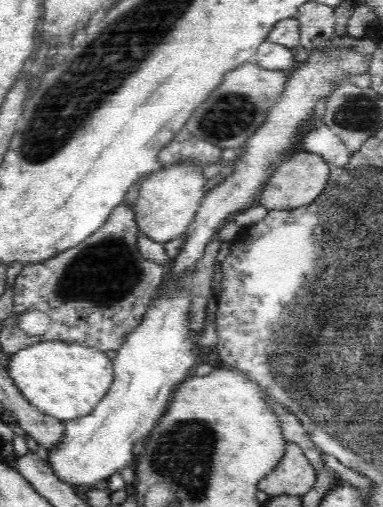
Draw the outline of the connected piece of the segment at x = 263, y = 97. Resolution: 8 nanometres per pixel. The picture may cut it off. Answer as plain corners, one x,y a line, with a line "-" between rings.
255,62
241,64
224,73
221,83
189,116
185,128
196,138
221,149
240,148
262,126
271,106
278,102
280,94
284,92
288,78
288,71
265,69

